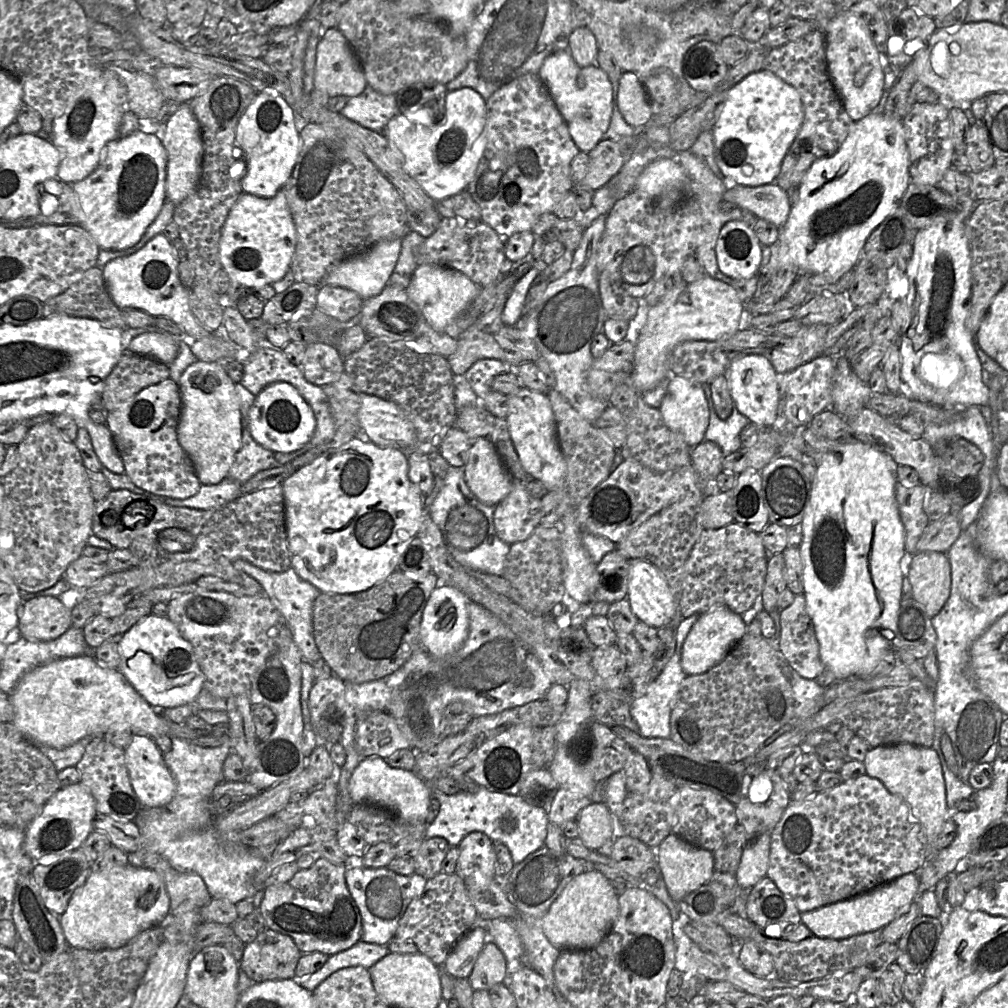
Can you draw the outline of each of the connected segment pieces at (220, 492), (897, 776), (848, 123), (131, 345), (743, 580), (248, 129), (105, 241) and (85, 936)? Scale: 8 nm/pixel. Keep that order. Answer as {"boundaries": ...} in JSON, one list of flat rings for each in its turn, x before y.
{"boundaries":[[[226,477,218,484,201,485,199,491,186,499,159,498,166,504,176,507,208,510,222,507,240,496,241,483]],[[910,743,882,745,870,748,863,761,866,774,880,780,893,794,901,797,910,807,911,814,923,829,926,861,936,854,936,839,949,818,946,786,941,760,932,747]],[[815,29,796,41,770,49,762,64,763,70,772,72,797,90,804,108,800,130,785,155,775,180,786,192,797,189,815,160,829,156,840,148,854,123,829,77,825,46,824,33,821,29]],[[155,331,144,333,140,336,128,339,126,337,126,348,144,356,169,365,178,354,179,340,169,333]],[[733,522,718,529,704,529,683,569,679,607,684,618,725,606,742,614,761,601,768,559,760,535]],[[258,93,240,118,235,134,235,164,233,172,236,177,241,174,240,185,244,193,262,198,274,197,290,178,301,151,300,132,296,128,296,110,278,94]],[[141,130,107,144,98,168,87,178,73,184,82,212,82,226,100,249,119,251,136,245,152,225,167,200,167,152,161,139]],[[130,864,99,869,91,865,85,882,72,895,66,911,59,917,69,948,87,950,119,948,137,937,141,932,163,925,170,912,170,899,160,875,150,868]]]}

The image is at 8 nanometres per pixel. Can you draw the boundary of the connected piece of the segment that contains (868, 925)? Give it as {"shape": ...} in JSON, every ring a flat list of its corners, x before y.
{"shape":[[907,873,851,898,803,912,802,923,814,935,829,939,844,939,856,934,883,929,907,910,918,897,918,892,917,873]]}

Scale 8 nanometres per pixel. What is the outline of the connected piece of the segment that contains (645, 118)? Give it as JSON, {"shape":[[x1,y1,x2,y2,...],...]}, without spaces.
{"shape":[[623,72,618,85,618,108,624,120,636,129,647,126,653,114,643,81,633,72]]}

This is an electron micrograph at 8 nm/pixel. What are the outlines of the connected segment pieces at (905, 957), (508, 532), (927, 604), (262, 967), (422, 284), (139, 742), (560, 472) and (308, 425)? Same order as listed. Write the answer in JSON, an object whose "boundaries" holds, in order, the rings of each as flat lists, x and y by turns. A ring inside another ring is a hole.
{"boundaries":[[[919,915,897,942,895,962,906,974,924,972,934,956,942,930,943,920,940,918]],[[514,480,511,492,495,506,497,536,509,545,522,542,533,534,540,519,541,500,531,497,526,487]],[[916,552,908,574,913,598,932,618,950,595,951,567,947,552]],[[265,928,258,932,251,943,245,945,242,959,238,963,239,968,254,982,293,979,301,954,290,936]],[[421,264,416,267,406,291,426,322,434,330,447,334,448,327,470,307,480,287,464,274,450,268]],[[133,734,130,744,124,750,124,757,130,783,141,808,162,807,173,799,174,777,165,764,164,754,152,738,144,734]],[[522,387,508,396,506,422,522,467,531,479,541,481,549,492,564,486,567,464,561,452,550,401,544,392]],[[275,382,265,387,249,410,249,429,253,439,272,452,289,453,303,448,316,427,314,412,299,391,289,383]]]}

